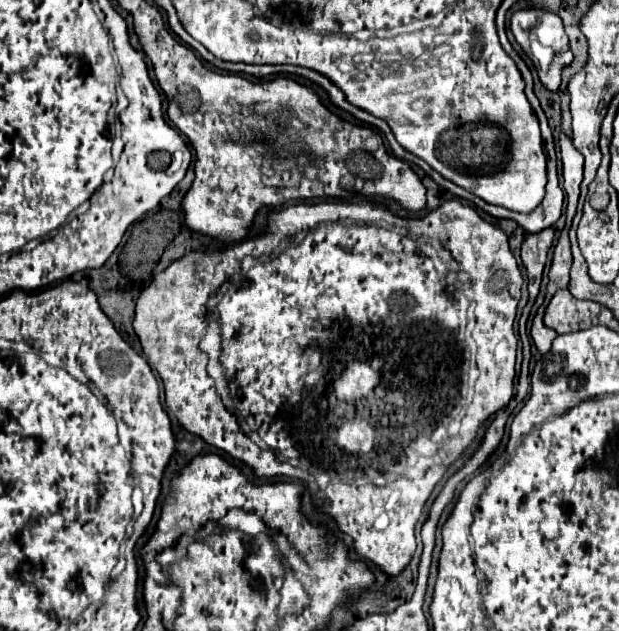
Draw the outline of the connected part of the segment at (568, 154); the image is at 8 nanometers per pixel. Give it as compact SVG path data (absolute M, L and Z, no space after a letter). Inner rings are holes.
M561 131L559 139L563 159L563 189L567 193L567 207L573 213L579 199L579 183L583 179L583 155L575 149L571 137Z

